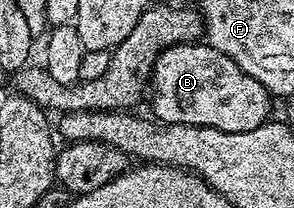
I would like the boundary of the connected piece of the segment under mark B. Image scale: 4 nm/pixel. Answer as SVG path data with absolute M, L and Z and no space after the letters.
M177 43L160 52L160 58L152 69L150 82L150 101L157 122L173 125L201 125L214 127L218 131L237 133L238 131L254 131L254 127L262 127L264 122L273 116L274 98L268 89L258 83L258 79L250 79L230 55L222 55L214 46L207 43Z

